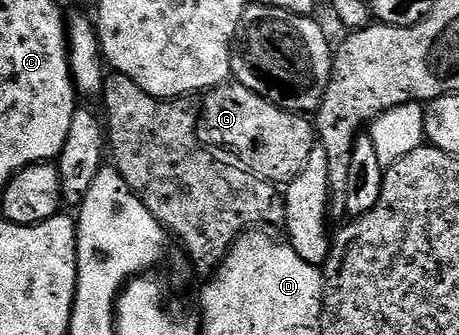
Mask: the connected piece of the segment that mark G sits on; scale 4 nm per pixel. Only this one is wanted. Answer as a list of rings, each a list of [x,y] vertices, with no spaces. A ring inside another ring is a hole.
[[[227,80],[221,86],[205,91],[203,98],[206,99],[202,102],[202,110],[200,106],[200,117],[197,119],[198,140],[203,147],[216,146],[224,153],[231,154],[226,156],[236,160],[237,165],[258,178],[275,184],[288,184],[301,172],[304,164],[308,164],[310,153],[316,149],[316,126],[307,115],[294,114],[290,110],[280,108],[264,100],[264,96],[233,80]]]

